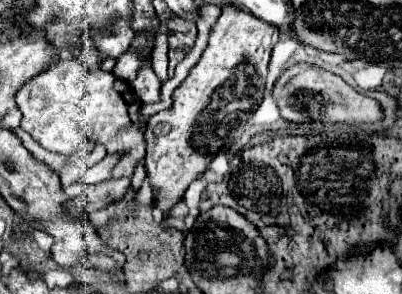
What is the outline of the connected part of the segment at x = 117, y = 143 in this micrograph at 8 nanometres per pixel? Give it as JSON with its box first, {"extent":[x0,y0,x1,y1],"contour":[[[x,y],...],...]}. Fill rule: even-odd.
{"extent":[16,58,146,178],"contour":[[[54,58],[54,62],[46,70],[30,78],[16,92],[16,104],[24,116],[22,128],[48,152],[72,154],[84,140],[92,140],[94,144],[102,144],[108,154],[120,154],[116,166],[112,168],[112,176],[116,178],[132,176],[136,166],[142,162],[146,120],[140,120],[140,106],[130,90],[130,84],[118,80],[110,72],[90,72],[78,58]]]}

